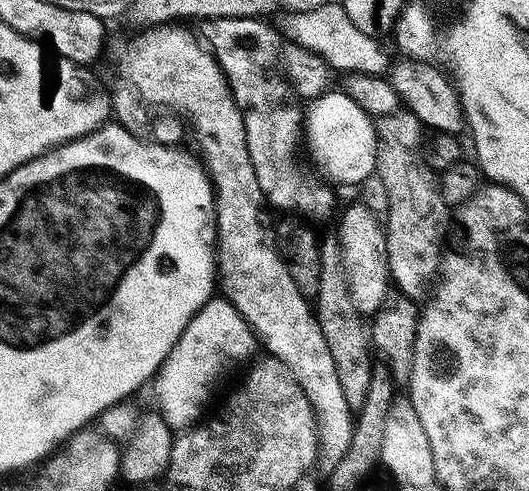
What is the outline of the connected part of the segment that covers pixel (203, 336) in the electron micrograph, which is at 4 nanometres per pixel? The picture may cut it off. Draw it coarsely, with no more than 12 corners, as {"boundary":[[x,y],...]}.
{"boundary":[[228,299],[197,310],[151,383],[174,433],[254,354]]}

